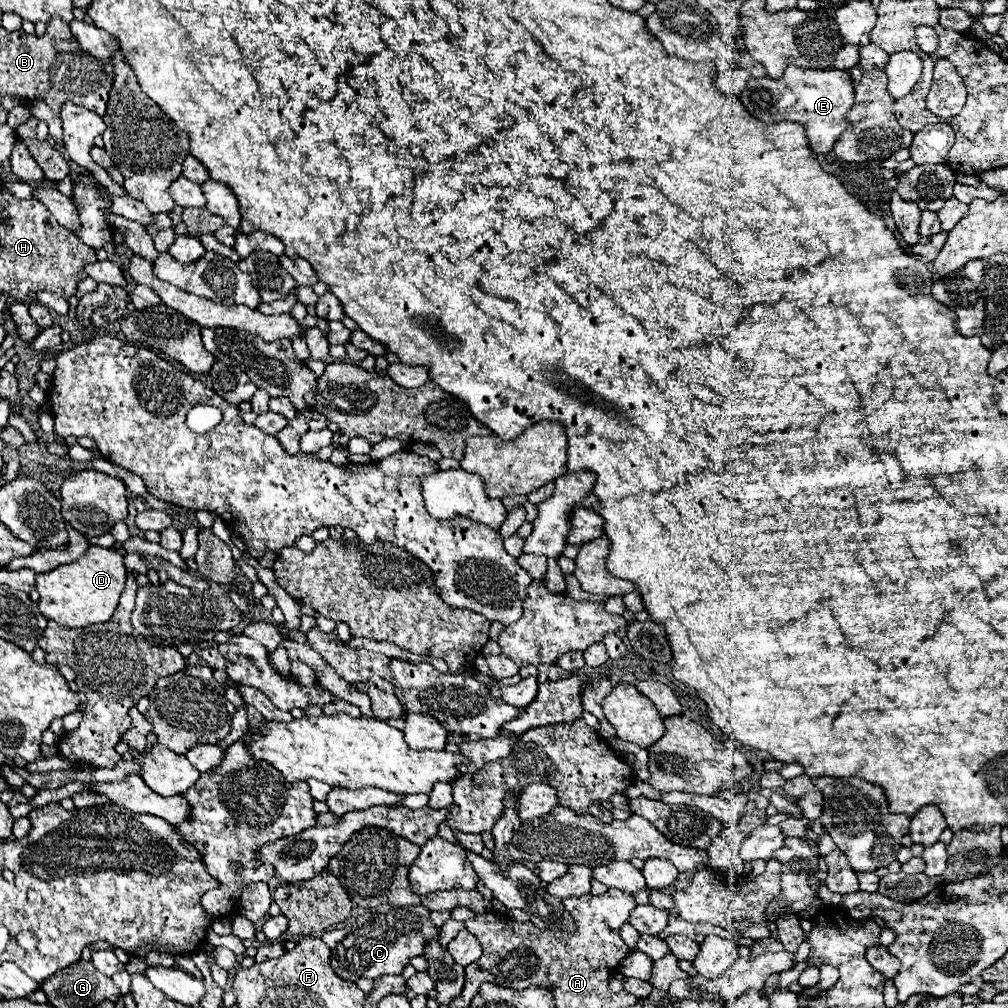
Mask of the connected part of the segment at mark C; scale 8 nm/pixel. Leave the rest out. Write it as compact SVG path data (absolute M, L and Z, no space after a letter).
M382 905L360 915L350 927L326 931L322 939L332 951L332 971L346 981L358 981L360 977L380 979L382 975L402 973L408 961L416 955L422 955L424 945L438 935L434 925L430 923L428 913L430 911L422 905Z

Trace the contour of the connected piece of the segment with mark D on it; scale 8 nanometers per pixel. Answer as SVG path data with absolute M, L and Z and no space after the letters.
M90 547L80 559L36 575L40 613L64 627L88 627L94 623L106 623L116 611L118 599L124 591L126 569L122 559L124 557L114 549Z

